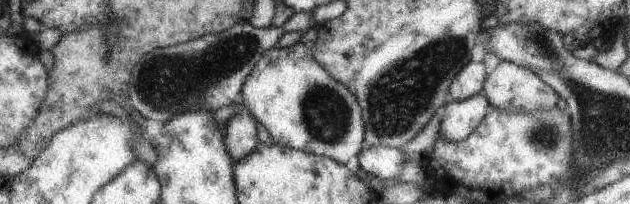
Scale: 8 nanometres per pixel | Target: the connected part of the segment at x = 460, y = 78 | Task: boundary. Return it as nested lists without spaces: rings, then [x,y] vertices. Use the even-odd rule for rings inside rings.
[[[482,62],[466,64],[449,87],[450,98],[454,101],[465,100],[483,92],[487,78]]]

